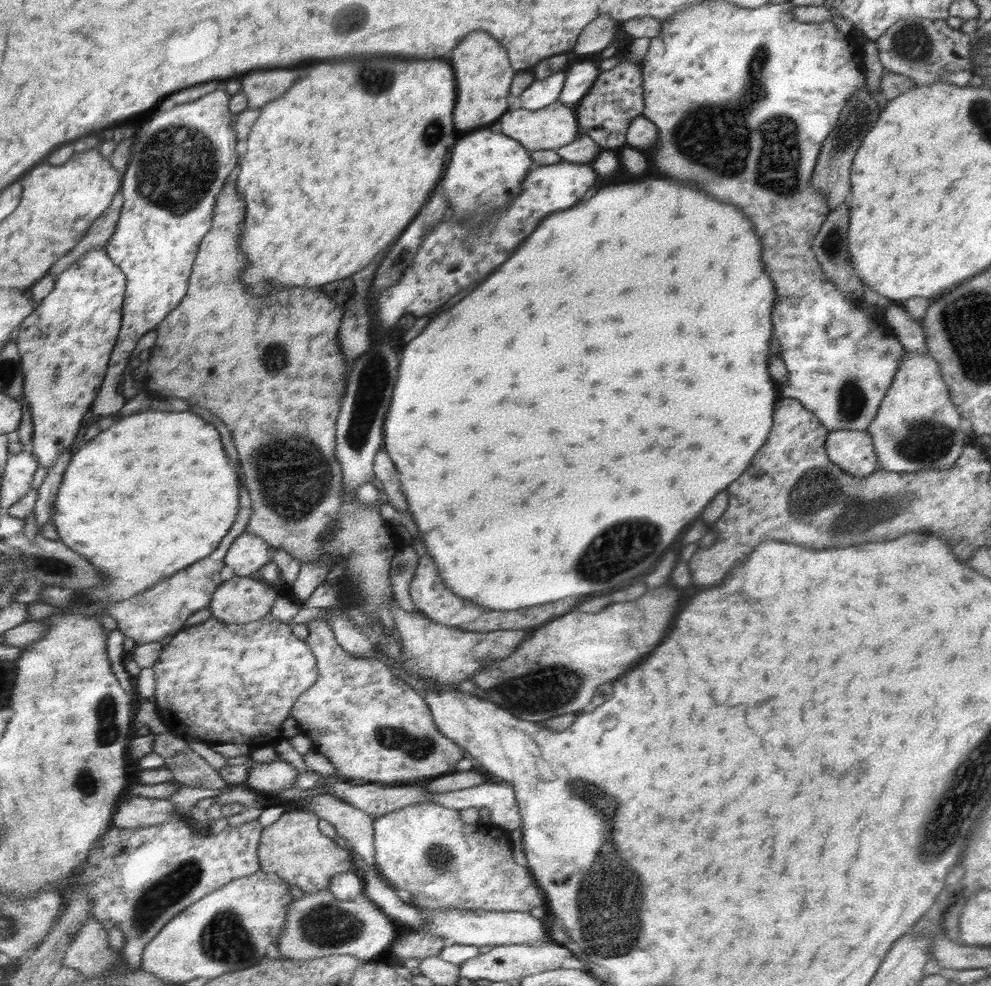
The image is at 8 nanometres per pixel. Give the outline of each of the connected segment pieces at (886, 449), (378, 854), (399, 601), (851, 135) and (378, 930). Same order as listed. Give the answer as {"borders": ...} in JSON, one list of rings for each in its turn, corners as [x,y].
{"borders":[[[[906,351],[899,360],[899,367],[892,377],[892,384],[888,387],[876,416],[865,431],[872,439],[877,466],[880,469],[899,473],[918,473],[926,469],[937,471],[949,469],[966,446],[963,437],[969,435],[960,413],[950,400],[939,363],[930,355],[912,351]]],[[[422,802],[405,806],[400,810],[392,811],[390,814],[385,814],[381,817],[375,817],[373,820],[373,855],[376,860],[376,867],[381,877],[393,888],[397,890],[408,890],[412,894],[411,903],[417,906],[418,909],[429,908],[429,910],[443,910],[443,908],[459,908],[462,910],[493,910],[494,912],[529,912],[536,906],[545,904],[545,896],[540,890],[535,878],[531,875],[531,871],[525,867],[518,865],[512,855],[510,832],[502,829],[500,826],[489,823],[476,822],[468,824],[463,821],[459,810],[452,808],[444,808],[433,802]]],[[[408,544],[394,555],[394,558],[390,561],[388,573],[388,579],[392,583],[394,600],[398,608],[404,610],[404,612],[410,612],[410,614],[419,613],[418,609],[414,607],[414,602],[412,602],[409,594],[410,581],[414,577],[418,563],[418,554],[412,544]]],[[[868,85],[860,87],[852,98],[848,98],[848,103],[844,106],[837,120],[837,126],[830,131],[826,140],[821,145],[820,154],[816,159],[816,166],[812,175],[812,186],[825,196],[826,204],[831,213],[837,206],[840,206],[851,194],[851,165],[853,164],[859,146],[862,144],[865,134],[872,130],[876,124],[881,108],[878,102],[872,98]]],[[[325,888],[292,901],[277,946],[283,958],[292,960],[350,955],[364,962],[378,959],[396,937],[396,922],[372,901],[364,896],[354,901],[338,900]]]]}

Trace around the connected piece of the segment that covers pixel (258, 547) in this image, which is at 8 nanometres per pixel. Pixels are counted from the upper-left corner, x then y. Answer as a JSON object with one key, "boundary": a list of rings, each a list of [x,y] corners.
{"boundary":[[[244,532],[229,546],[224,562],[234,570],[236,577],[252,577],[268,562],[270,548],[263,538]]]}

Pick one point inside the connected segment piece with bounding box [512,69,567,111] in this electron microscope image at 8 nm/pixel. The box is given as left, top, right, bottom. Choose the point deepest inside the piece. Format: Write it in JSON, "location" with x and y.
{"location":[539,94]}

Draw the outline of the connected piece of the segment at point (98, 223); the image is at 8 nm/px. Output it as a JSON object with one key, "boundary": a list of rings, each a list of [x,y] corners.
{"boundary":[[[121,191],[116,192],[108,208],[96,218],[88,227],[86,236],[76,244],[72,250],[69,250],[64,256],[61,256],[49,269],[45,276],[54,276],[64,272],[72,263],[80,259],[90,249],[104,247],[108,240],[114,236],[115,226],[123,207],[123,194]]]}

